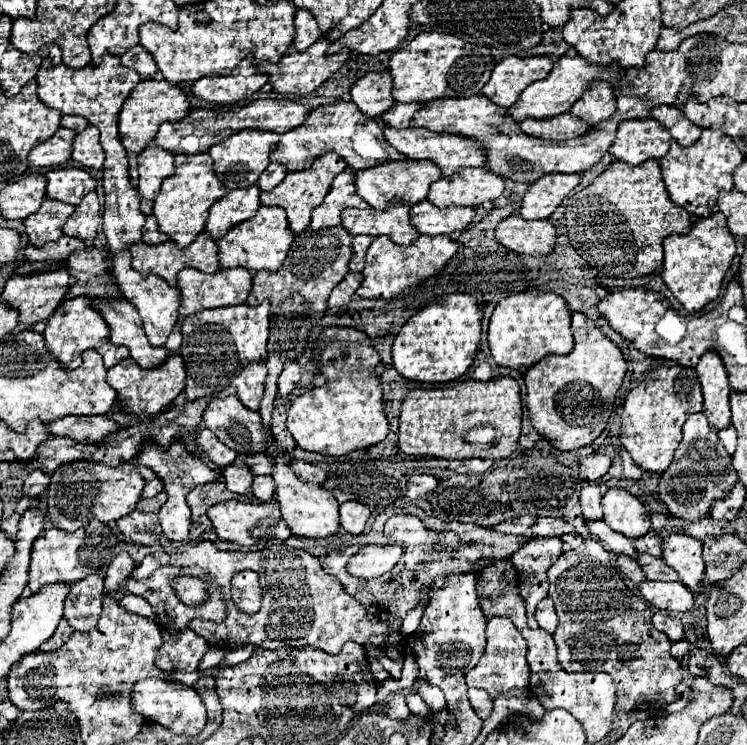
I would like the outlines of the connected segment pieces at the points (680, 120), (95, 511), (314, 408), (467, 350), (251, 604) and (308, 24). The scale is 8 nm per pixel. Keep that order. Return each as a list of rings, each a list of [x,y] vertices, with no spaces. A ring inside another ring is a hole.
[[[657,106],[653,108],[651,118],[661,122],[663,128],[667,128],[681,146],[695,144],[701,136],[701,128],[695,126],[691,120],[687,120],[685,114],[675,106]]]
[[[71,462],[57,468],[51,476],[51,484],[47,488],[47,518],[53,528],[71,532],[83,528],[91,520],[111,522],[131,514],[141,498],[145,480],[135,472],[135,464],[127,462],[117,468],[105,464],[87,464],[87,462]]]
[[[325,328],[321,340],[315,344],[315,356],[313,356],[317,368],[321,370],[321,376],[325,378],[325,384],[311,388],[309,392],[301,394],[289,408],[287,414],[287,428],[295,442],[307,450],[317,452],[325,456],[345,456],[355,450],[369,448],[373,444],[379,444],[389,434],[389,424],[383,412],[383,388],[381,380],[375,372],[377,364],[381,362],[377,350],[369,344],[367,334],[355,328]]]
[[[449,294],[439,302],[433,302],[425,308],[421,308],[411,320],[401,328],[401,332],[395,336],[393,342],[393,368],[407,380],[417,382],[431,382],[431,384],[445,384],[451,380],[461,378],[469,366],[475,360],[475,354],[479,350],[481,340],[481,320],[483,312],[479,302],[471,294]]]
[[[251,570],[239,572],[233,578],[233,602],[243,612],[254,614],[262,603],[262,588],[259,586],[259,576]]]
[[[297,10],[295,28],[297,28],[297,34],[295,34],[295,40],[293,40],[293,48],[297,52],[307,50],[311,44],[315,44],[321,38],[319,26],[315,24],[315,18],[307,10]]]

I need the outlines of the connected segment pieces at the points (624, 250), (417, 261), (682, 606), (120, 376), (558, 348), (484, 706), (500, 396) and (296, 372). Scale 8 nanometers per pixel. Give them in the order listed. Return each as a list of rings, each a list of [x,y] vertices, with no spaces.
[[[657,160],[639,166],[613,162],[587,188],[567,198],[567,238],[579,256],[603,276],[639,278],[663,266],[663,238],[691,230],[689,212],[669,200]]]
[[[379,236],[367,250],[363,284],[357,290],[357,296],[391,300],[399,292],[411,288],[411,284],[419,284],[421,280],[435,276],[455,254],[457,242],[453,242],[449,236],[417,236],[417,240],[411,246],[397,246],[389,240],[389,236]]]
[[[651,582],[637,586],[643,598],[659,610],[689,612],[693,608],[693,594],[681,582]]]
[[[169,356],[167,364],[161,364],[155,370],[139,368],[131,358],[109,368],[107,372],[109,386],[117,392],[117,408],[127,414],[157,414],[165,410],[185,388],[185,368],[181,356]]]
[[[525,290],[511,294],[495,306],[487,330],[487,340],[497,366],[527,370],[543,356],[571,352],[575,344],[571,334],[571,308],[561,296],[553,292]]]
[[[469,688],[469,700],[471,700],[471,706],[473,706],[473,710],[477,712],[477,716],[479,716],[481,720],[485,720],[485,718],[491,716],[493,700],[491,700],[491,696],[489,696],[485,690]]]
[[[511,376],[489,382],[465,380],[457,382],[453,388],[411,390],[401,406],[399,448],[407,456],[431,456],[447,460],[507,458],[517,448],[521,412],[519,384]]]
[[[297,362],[287,364],[287,368],[279,376],[279,398],[287,398],[297,388],[299,378],[301,378],[301,368],[297,366]]]

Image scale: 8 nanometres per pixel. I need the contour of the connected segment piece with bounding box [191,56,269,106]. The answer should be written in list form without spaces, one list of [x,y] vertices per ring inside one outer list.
[[[247,56],[239,62],[239,66],[227,76],[205,76],[193,82],[191,92],[213,106],[231,106],[241,100],[247,100],[255,94],[263,84],[267,84],[267,76],[259,74],[253,66],[253,58]]]

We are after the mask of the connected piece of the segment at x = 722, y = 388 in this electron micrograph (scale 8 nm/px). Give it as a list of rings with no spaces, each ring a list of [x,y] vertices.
[[[707,352],[701,356],[697,368],[697,378],[703,390],[703,412],[715,430],[723,430],[731,422],[729,408],[729,378],[723,368],[723,362],[715,352]]]

